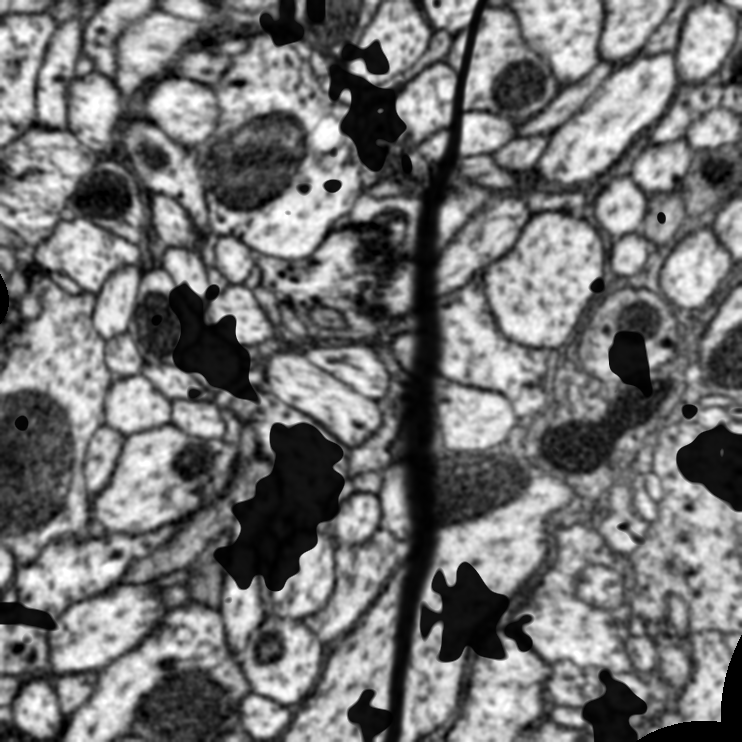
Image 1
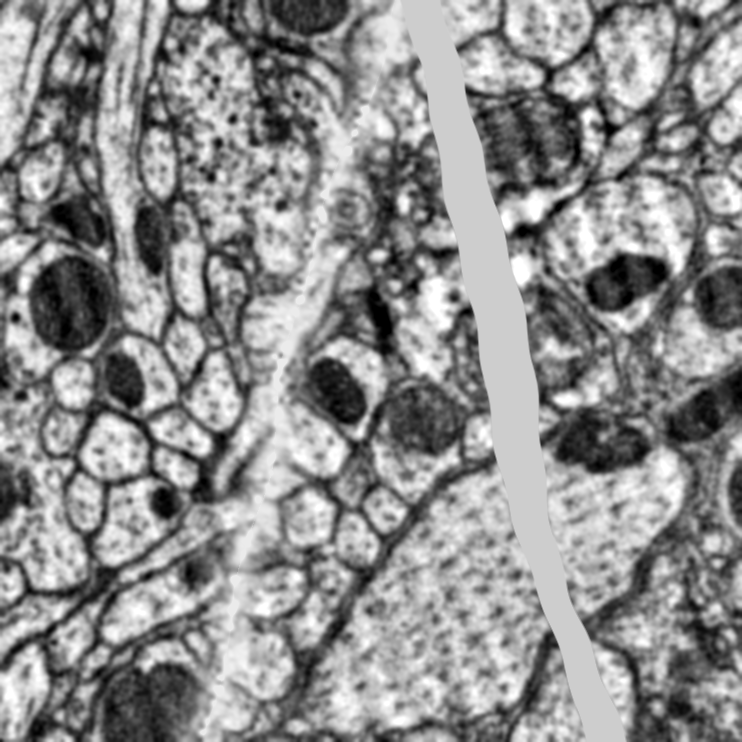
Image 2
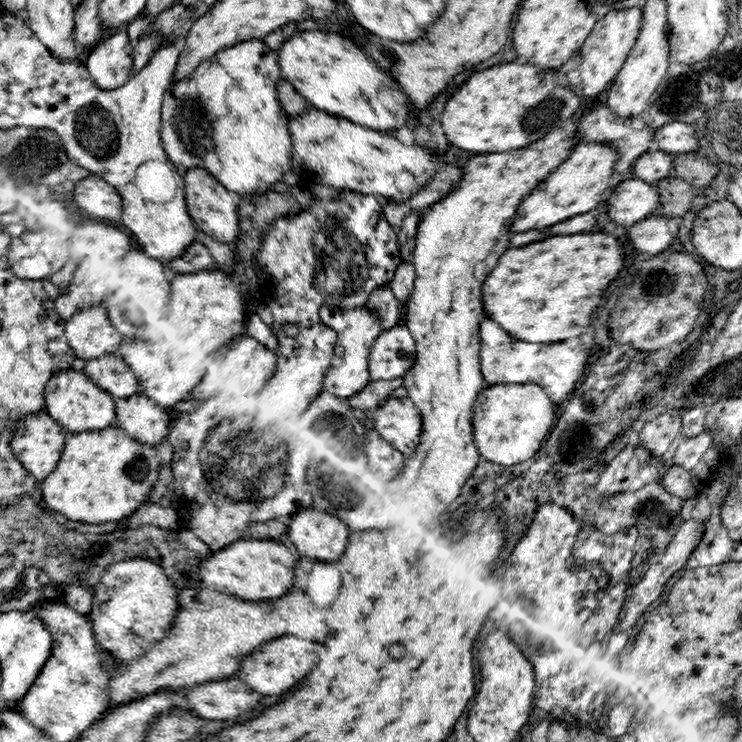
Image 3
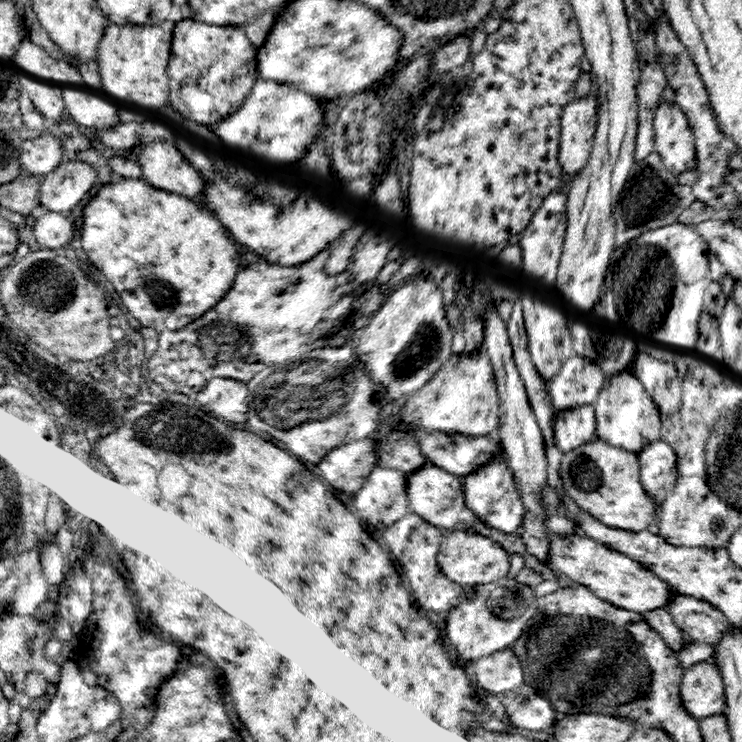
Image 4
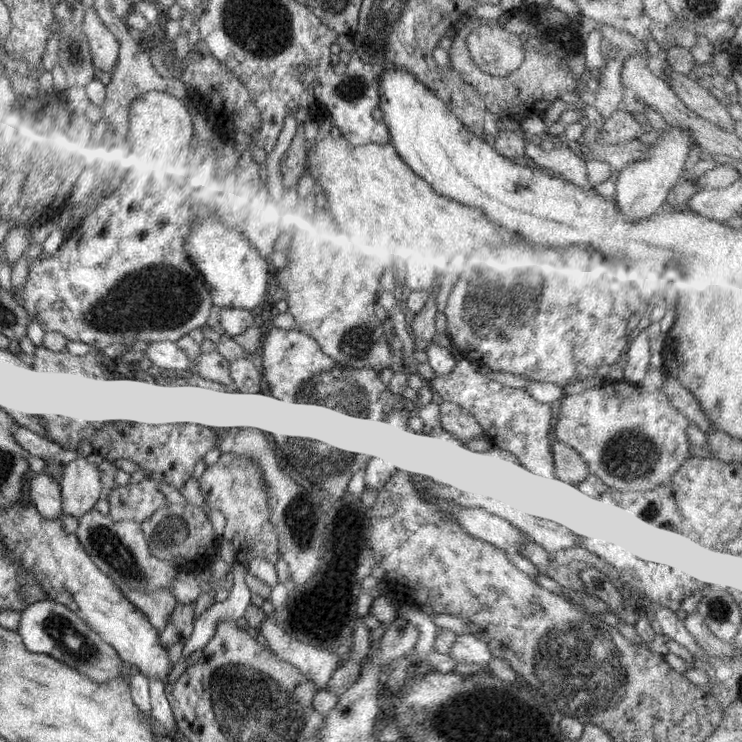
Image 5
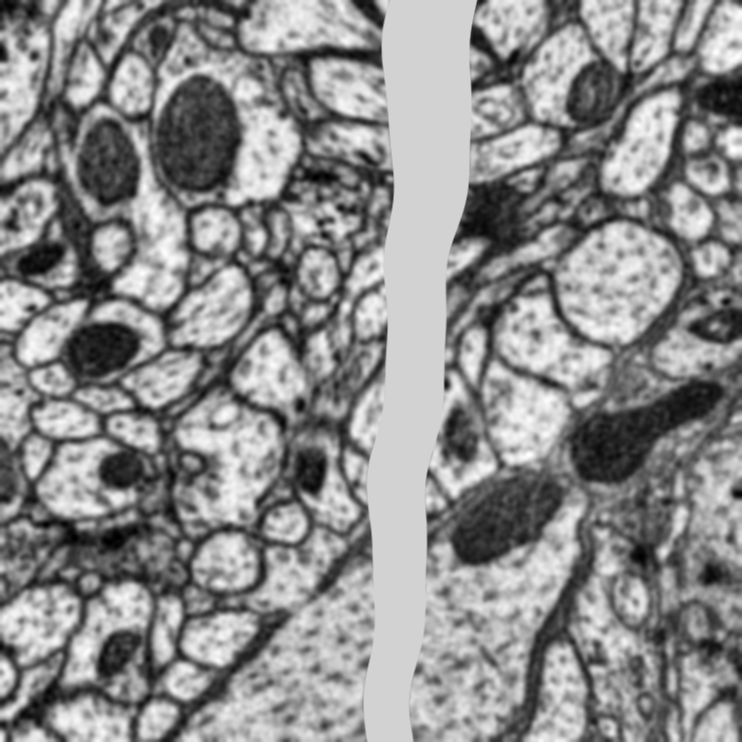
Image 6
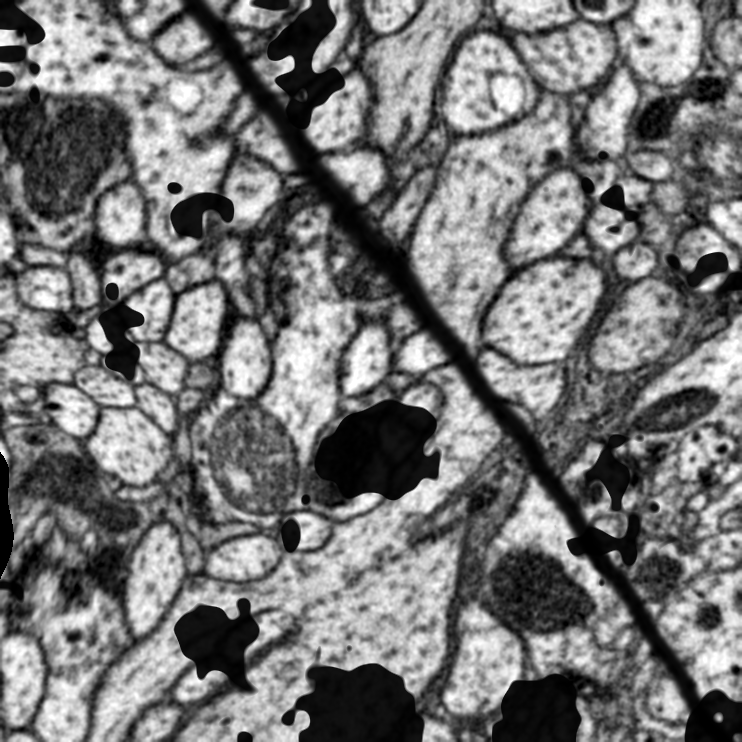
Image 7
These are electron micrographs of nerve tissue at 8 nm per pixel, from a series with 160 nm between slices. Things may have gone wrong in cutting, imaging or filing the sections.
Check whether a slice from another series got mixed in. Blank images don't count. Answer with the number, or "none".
5

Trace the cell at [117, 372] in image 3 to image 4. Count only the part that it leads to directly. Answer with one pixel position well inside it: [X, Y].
[578, 382]

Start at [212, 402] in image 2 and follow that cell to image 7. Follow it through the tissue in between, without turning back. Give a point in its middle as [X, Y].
[164, 368]

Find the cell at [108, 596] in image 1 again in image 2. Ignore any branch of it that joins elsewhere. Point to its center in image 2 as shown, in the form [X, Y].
[187, 586]

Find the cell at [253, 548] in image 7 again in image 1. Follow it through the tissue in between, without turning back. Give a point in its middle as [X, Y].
[306, 576]

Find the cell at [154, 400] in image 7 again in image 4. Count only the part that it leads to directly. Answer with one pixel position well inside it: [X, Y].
[569, 430]

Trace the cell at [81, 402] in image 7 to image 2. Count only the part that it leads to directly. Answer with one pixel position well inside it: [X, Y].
[85, 497]

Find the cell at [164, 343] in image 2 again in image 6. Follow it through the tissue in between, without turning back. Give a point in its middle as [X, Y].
[115, 169]

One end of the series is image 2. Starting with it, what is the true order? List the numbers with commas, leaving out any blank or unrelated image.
2, 4, 1, 6, 3, 7

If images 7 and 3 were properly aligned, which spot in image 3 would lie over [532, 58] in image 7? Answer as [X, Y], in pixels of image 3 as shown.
[553, 77]

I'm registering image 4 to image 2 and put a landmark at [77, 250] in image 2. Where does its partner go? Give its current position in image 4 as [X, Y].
[640, 231]

